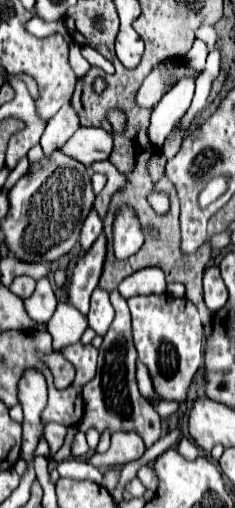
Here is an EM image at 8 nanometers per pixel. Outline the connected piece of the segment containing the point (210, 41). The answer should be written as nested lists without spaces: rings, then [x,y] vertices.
[[[201,26],[201,28],[197,28],[197,36],[203,40],[203,42],[207,42],[207,46],[209,46],[209,50],[215,50],[217,46],[219,46],[219,32],[213,28],[213,26]]]

